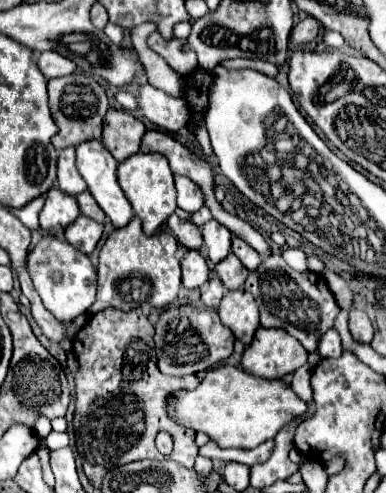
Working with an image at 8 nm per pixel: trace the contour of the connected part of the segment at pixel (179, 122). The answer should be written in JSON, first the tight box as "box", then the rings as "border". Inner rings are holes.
{"box":[136,84,188,132],"border":[[[142,84],[136,96],[140,112],[166,132],[178,132],[188,124],[188,106],[180,98],[172,98],[166,92]]]}

